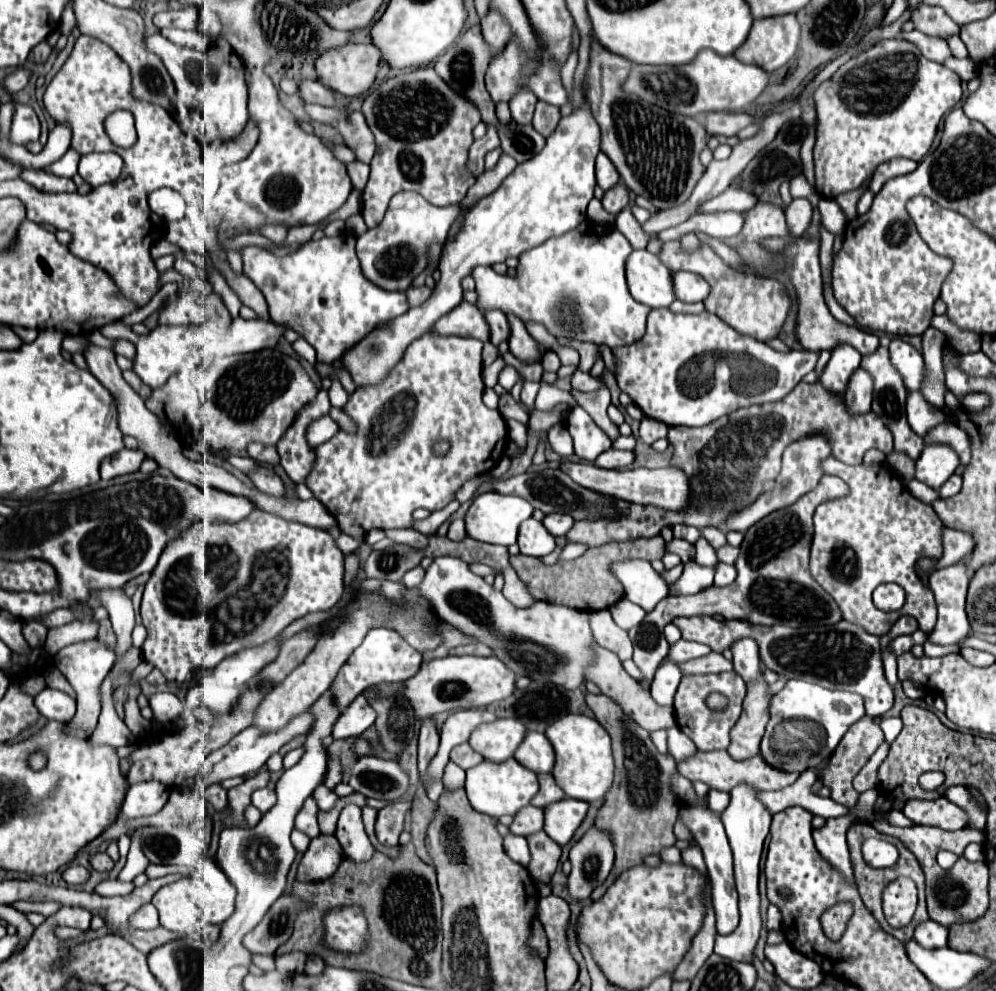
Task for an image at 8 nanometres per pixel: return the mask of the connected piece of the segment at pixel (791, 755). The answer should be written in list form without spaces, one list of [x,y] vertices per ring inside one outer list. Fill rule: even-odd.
[[[789,680],[785,688],[771,698],[771,720],[761,740],[761,758],[777,770],[787,772],[801,774],[803,770],[817,768],[833,754],[851,724],[863,716],[865,706],[859,694],[825,690],[803,680]]]

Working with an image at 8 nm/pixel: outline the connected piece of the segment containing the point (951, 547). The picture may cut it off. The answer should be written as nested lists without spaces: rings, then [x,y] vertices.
[[[947,528],[943,532],[943,548],[945,548],[945,552],[939,558],[937,570],[961,562],[973,550],[973,538],[971,538],[971,534],[963,534],[959,530]]]

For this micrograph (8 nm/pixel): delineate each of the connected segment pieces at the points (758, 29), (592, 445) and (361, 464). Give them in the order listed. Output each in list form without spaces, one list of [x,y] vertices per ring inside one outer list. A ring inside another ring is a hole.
[[[795,14],[755,20],[747,42],[735,50],[735,58],[773,72],[787,64],[799,44],[799,22]]]
[[[573,408],[567,418],[567,430],[575,440],[575,454],[581,460],[593,462],[601,452],[611,448],[609,436],[591,420],[583,408]]]
[[[423,334],[423,338],[407,346],[395,370],[387,374],[387,382],[379,382],[381,386],[361,386],[349,396],[343,412],[357,424],[357,432],[339,430],[329,442],[317,446],[315,466],[305,478],[313,496],[337,518],[343,534],[363,544],[367,532],[373,528],[411,528],[413,510],[443,510],[455,500],[455,492],[467,480],[495,468],[495,462],[499,462],[505,452],[507,424],[499,410],[489,410],[481,400],[485,388],[481,378],[481,350],[483,342],[475,338]],[[439,440],[447,440],[451,446],[443,456],[433,452],[433,444]]]

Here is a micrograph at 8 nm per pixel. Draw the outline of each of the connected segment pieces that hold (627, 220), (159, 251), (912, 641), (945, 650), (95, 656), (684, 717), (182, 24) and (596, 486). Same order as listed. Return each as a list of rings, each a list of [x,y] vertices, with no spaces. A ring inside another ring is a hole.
[[[629,206],[617,216],[615,226],[617,226],[617,230],[631,242],[633,248],[645,248],[651,238],[657,238],[657,236],[647,234],[647,232],[641,230],[641,224],[635,220],[635,216],[631,214],[631,208],[629,208]]]
[[[161,240],[161,242],[157,242],[157,244],[151,248],[151,256],[157,260],[159,256],[165,256],[165,254],[177,254],[179,250],[181,250],[179,246],[175,246],[175,244],[167,242],[167,240]]]
[[[917,630],[915,634],[907,634],[907,636],[897,636],[893,642],[891,642],[891,648],[893,652],[899,656],[903,652],[909,652],[915,644],[923,644],[927,640],[927,634],[923,634],[921,630]]]
[[[929,640],[923,644],[923,648],[925,648],[927,657],[941,657],[945,656],[945,654],[951,654],[951,652],[959,652],[959,646],[955,646],[955,644],[951,644],[951,646],[939,646],[939,644],[933,644]]]
[[[97,638],[95,640],[83,640],[83,642],[75,642],[71,646],[61,648],[55,654],[55,666],[63,672],[63,676],[69,680],[69,684],[73,686],[75,694],[77,694],[77,714],[73,716],[71,722],[67,722],[67,730],[69,734],[75,734],[77,738],[87,738],[93,734],[95,726],[97,726],[97,718],[101,712],[101,698],[99,698],[99,686],[105,680],[107,672],[113,668],[115,664],[115,654],[113,650],[107,650],[105,644],[101,644]]]
[[[719,672],[719,674],[705,674],[705,676],[683,676],[681,684],[675,694],[675,718],[683,734],[687,734],[697,750],[709,752],[709,750],[725,750],[729,746],[729,730],[739,720],[741,704],[745,698],[745,682],[735,672]],[[711,692],[721,692],[729,698],[729,706],[723,712],[709,710],[705,706],[705,698]]]
[[[191,8],[185,10],[167,10],[167,12],[157,12],[153,16],[153,24],[163,30],[163,28],[197,28],[197,12]]]
[[[563,462],[561,470],[571,476],[571,480],[579,482],[581,486],[587,486],[589,490],[595,490],[599,494],[607,494],[613,498],[621,498],[627,502],[637,504],[655,504],[667,510],[681,510],[689,502],[689,482],[687,476],[681,474],[677,468],[661,468],[661,470],[647,470],[647,468],[635,468],[635,470],[605,470],[597,468],[587,462]]]

